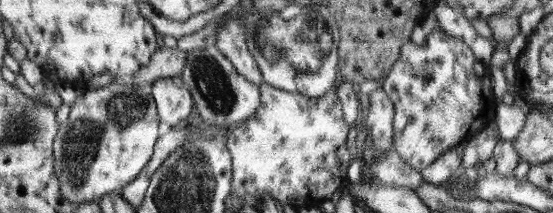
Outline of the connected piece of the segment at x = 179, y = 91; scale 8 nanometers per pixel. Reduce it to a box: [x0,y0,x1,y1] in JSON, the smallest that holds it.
[150,76,194,127]

